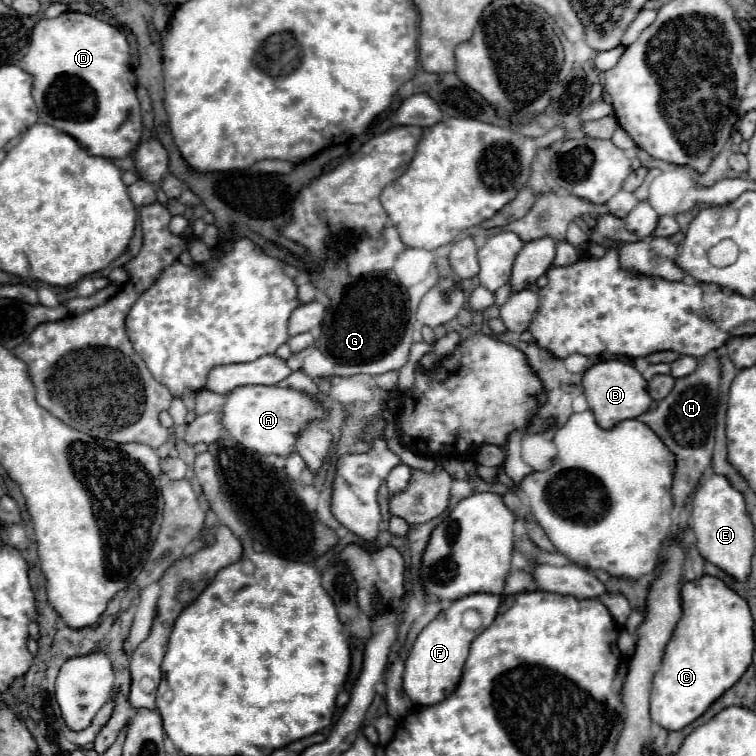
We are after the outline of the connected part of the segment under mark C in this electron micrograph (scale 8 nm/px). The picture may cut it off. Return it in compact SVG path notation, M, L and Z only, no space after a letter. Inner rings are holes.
M701 576L691 582L681 584L681 606L683 614L677 622L663 658L661 668L653 676L651 688L651 720L661 724L665 730L683 730L687 724L697 720L709 706L727 692L747 670L755 650L755 632L753 632L753 614L743 596L731 590L721 578L717 576Z

